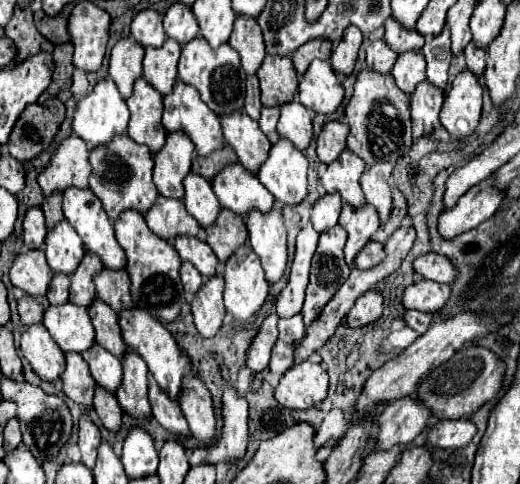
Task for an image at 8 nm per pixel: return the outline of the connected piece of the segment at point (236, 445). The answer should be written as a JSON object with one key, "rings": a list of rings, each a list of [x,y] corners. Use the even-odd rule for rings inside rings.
{"rings":[[[230,386],[224,388],[222,416],[222,436],[216,444],[196,448],[188,460],[190,466],[236,462],[244,458],[248,446],[248,402]]]}

